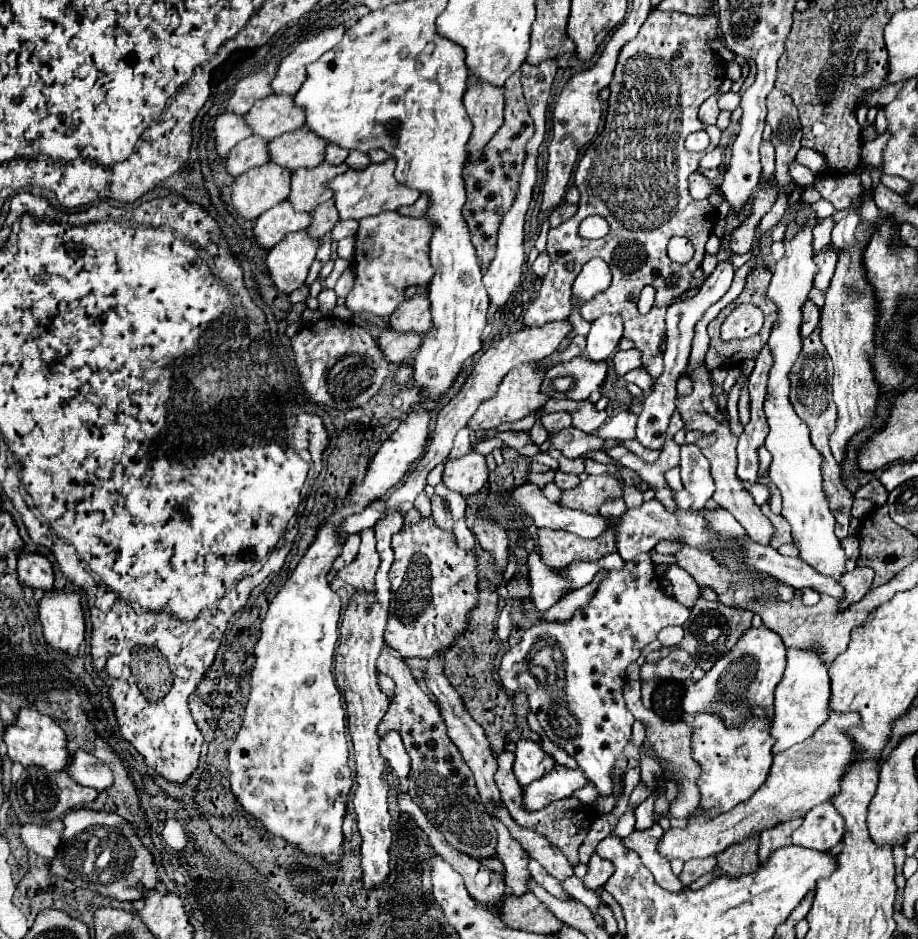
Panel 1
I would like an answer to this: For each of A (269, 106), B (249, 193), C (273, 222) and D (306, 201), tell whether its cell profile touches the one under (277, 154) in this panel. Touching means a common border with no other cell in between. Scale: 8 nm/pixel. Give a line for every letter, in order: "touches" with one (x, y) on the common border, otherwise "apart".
A: touches (286, 132)
B: touches (280, 165)
C: apart
D: touches (309, 167)

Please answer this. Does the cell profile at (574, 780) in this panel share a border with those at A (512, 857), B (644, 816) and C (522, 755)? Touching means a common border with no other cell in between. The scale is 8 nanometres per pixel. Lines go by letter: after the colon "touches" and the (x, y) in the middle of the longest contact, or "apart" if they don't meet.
A: apart
B: apart
C: touches (539, 777)

